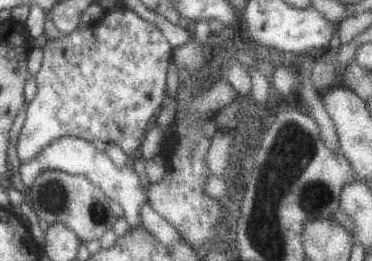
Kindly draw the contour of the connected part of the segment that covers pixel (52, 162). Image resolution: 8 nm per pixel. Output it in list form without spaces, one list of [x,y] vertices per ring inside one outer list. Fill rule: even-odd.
[[[62,137],[52,141],[52,144],[44,148],[32,161],[20,163],[18,173],[20,173],[22,183],[27,189],[32,187],[40,173],[48,170],[62,171],[69,175],[82,175],[96,187],[99,187],[107,195],[110,202],[115,201],[120,204],[120,207],[124,210],[123,218],[128,222],[130,230],[134,230],[141,225],[140,208],[143,203],[148,201],[148,196],[140,182],[140,177],[137,177],[137,173],[130,163],[119,169],[109,159],[108,155],[97,151],[92,142],[74,137]]]

